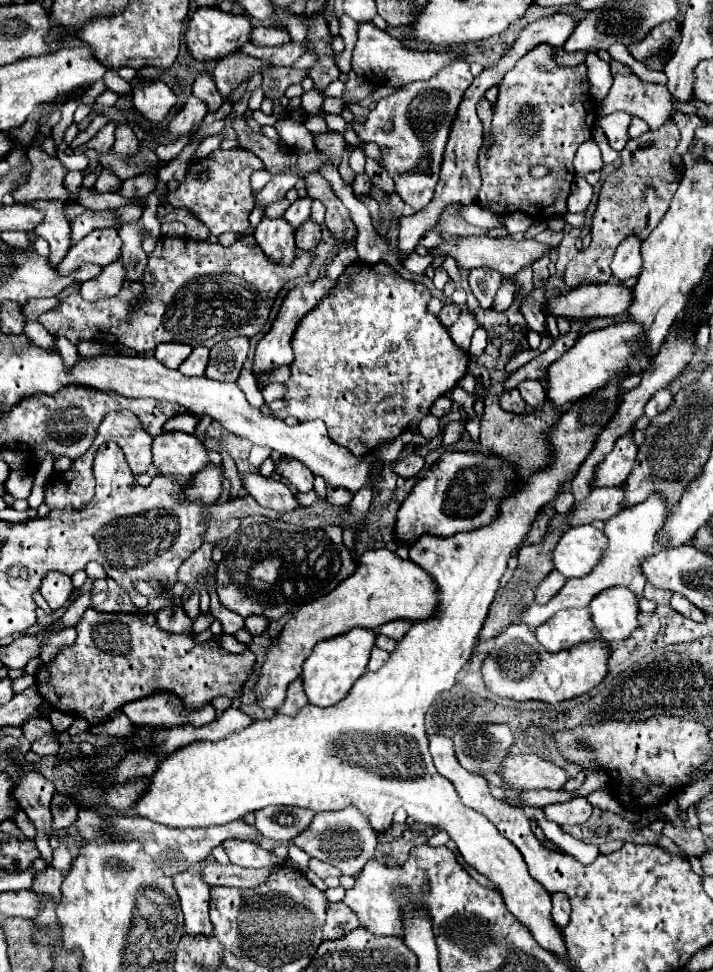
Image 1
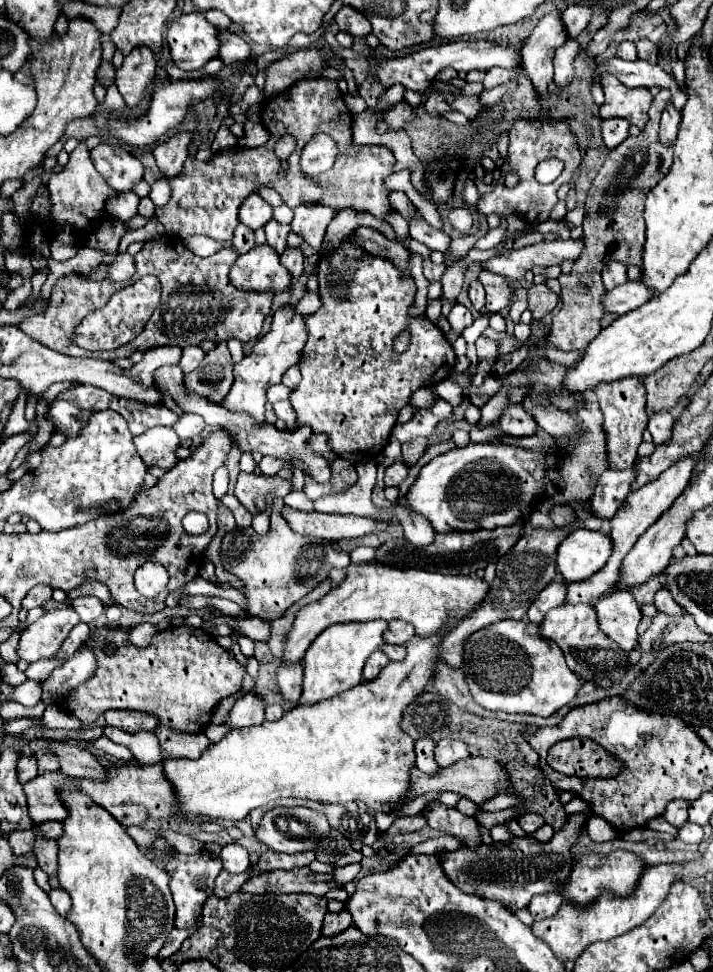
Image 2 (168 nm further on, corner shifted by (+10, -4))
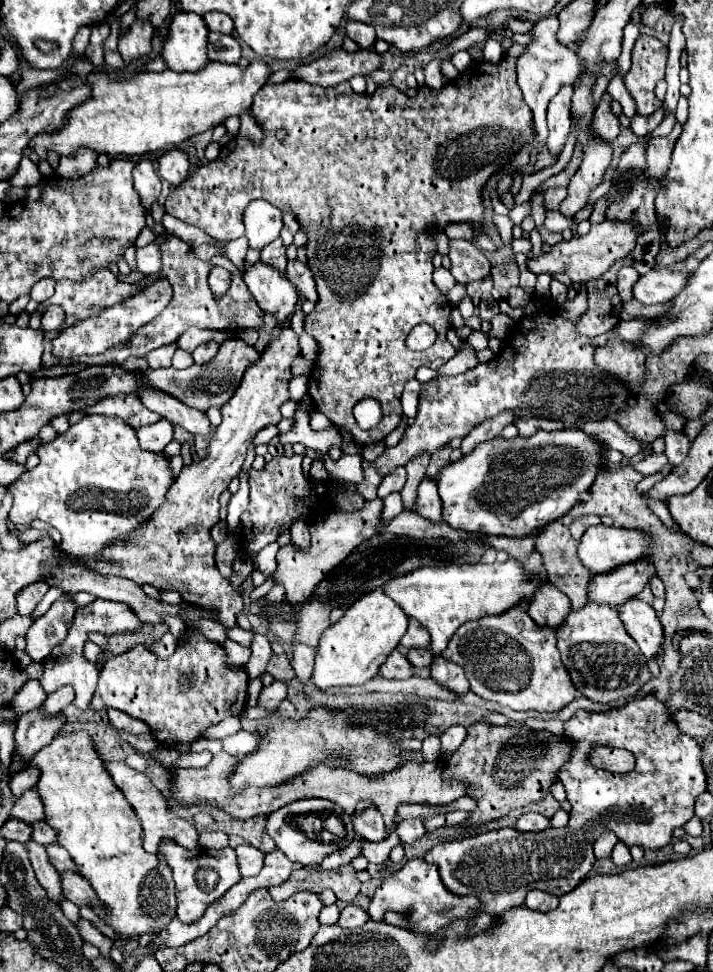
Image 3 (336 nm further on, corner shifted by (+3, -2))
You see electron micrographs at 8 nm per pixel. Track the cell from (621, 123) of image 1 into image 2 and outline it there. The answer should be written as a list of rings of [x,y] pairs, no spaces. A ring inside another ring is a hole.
[[[608,118],[602,122],[602,136],[604,136],[604,144],[612,150],[616,148],[620,142],[624,142],[630,136],[630,122],[626,122],[624,118]]]

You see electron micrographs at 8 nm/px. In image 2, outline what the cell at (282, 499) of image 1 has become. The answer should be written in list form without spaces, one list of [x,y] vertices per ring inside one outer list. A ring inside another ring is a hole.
[[[290,506],[282,510],[284,520],[296,534],[344,540],[344,538],[364,538],[370,534],[380,534],[388,530],[386,522],[374,522],[370,518],[360,518],[352,514],[324,514],[324,512],[300,512]]]

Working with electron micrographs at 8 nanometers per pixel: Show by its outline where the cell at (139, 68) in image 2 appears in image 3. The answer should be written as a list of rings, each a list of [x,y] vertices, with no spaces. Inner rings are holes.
[[[137,20],[125,36],[119,38],[119,54],[125,64],[135,60],[143,60],[151,52],[151,38],[153,26],[147,20]]]

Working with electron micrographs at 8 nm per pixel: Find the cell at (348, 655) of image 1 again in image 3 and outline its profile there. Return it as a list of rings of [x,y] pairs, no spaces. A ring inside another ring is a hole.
[[[383,588],[361,596],[353,606],[349,606],[337,624],[331,624],[323,632],[311,682],[319,690],[365,684],[379,672],[383,660],[397,648],[401,636],[407,632],[407,620],[405,612],[401,612],[401,608],[383,594]]]

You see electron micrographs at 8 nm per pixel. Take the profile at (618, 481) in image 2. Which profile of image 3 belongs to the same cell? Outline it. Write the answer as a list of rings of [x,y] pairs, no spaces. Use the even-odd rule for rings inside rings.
[[[651,454],[647,456],[645,460],[633,464],[633,470],[641,472],[643,476],[649,476],[649,474],[657,474],[661,472],[661,468],[667,464],[667,456],[665,454]]]

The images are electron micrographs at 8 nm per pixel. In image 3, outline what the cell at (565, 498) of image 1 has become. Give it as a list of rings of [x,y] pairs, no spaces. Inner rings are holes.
[[[579,516],[579,518],[573,520],[573,524],[569,526],[571,536],[573,536],[575,540],[579,540],[579,538],[583,536],[583,532],[585,532],[589,526],[593,526],[593,524],[601,524],[601,518],[599,518],[599,516]]]

